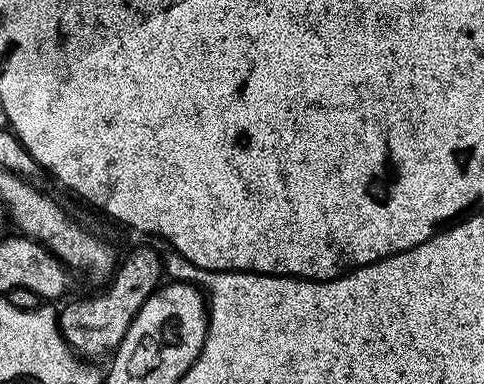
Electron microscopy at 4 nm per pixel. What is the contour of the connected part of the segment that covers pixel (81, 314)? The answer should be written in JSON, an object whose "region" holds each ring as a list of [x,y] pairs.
{"region":[[[155,247],[133,248],[124,259],[122,256],[121,262],[116,266],[109,282],[102,288],[104,291],[100,295],[95,295],[92,299],[75,299],[64,311],[60,310],[58,312],[59,332],[63,334],[63,339],[69,344],[76,356],[82,357],[84,360],[99,361],[95,359],[101,358],[102,355],[104,357],[110,356],[115,348],[121,345],[129,325],[133,325],[133,317],[137,317],[137,313],[141,309],[141,305],[145,305],[145,301],[149,301],[149,297],[161,286],[164,279],[165,272],[161,251],[158,251]]]}

